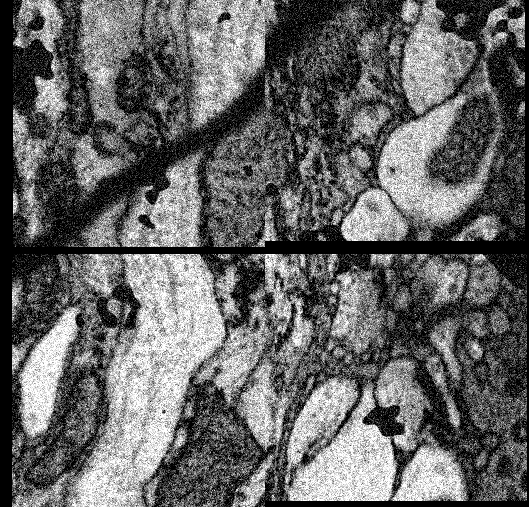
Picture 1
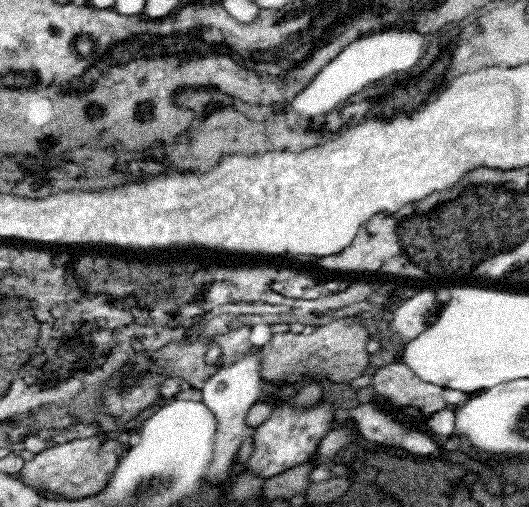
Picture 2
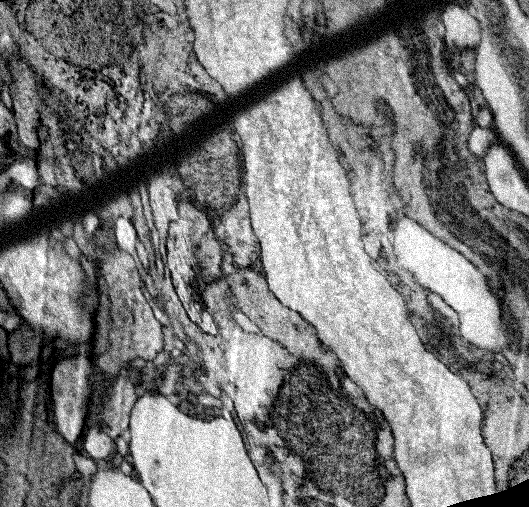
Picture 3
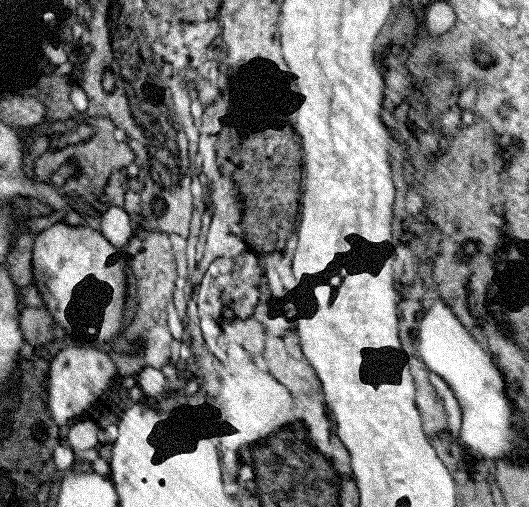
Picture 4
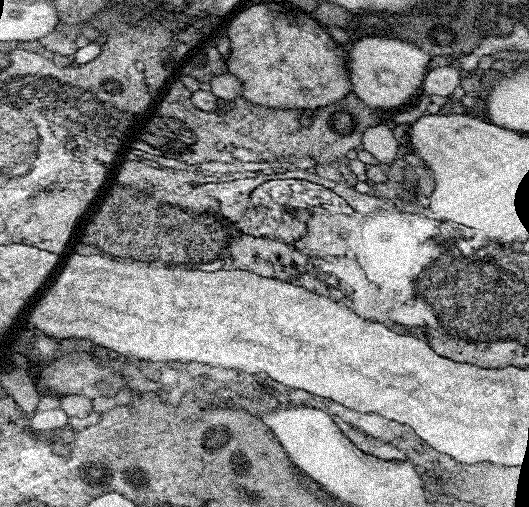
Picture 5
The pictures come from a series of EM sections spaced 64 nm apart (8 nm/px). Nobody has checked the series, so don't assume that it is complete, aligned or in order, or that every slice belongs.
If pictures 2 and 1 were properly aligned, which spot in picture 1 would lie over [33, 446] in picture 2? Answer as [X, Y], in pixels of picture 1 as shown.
[411, 7]

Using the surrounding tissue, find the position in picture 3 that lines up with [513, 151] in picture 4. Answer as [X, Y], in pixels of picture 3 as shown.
[420, 28]

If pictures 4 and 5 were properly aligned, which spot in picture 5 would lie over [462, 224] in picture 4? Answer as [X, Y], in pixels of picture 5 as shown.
[187, 433]

